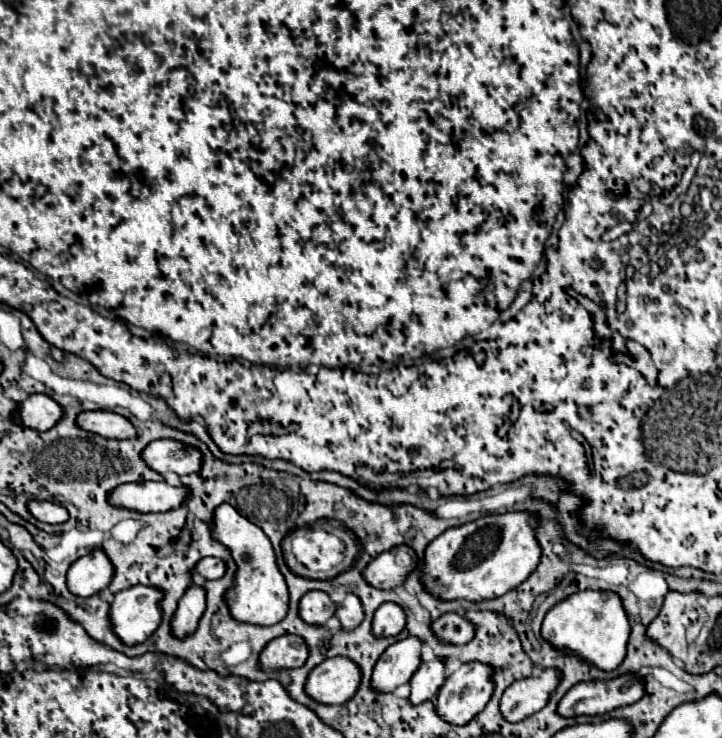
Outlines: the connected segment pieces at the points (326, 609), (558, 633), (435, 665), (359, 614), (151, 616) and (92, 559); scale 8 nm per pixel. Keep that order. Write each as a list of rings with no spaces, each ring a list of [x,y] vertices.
[[[310,591],[300,599],[298,617],[308,625],[324,625],[334,615],[336,603],[324,591]]]
[[[604,591],[574,593],[548,611],[542,623],[542,639],[558,651],[572,651],[584,663],[602,671],[614,671],[626,657],[630,625],[620,597]]]
[[[432,659],[428,663],[422,663],[410,679],[408,701],[412,705],[420,705],[424,701],[434,699],[434,695],[438,693],[438,687],[442,687],[446,679],[444,669],[446,669],[446,663],[442,663],[442,659]]]
[[[346,595],[342,603],[338,603],[336,607],[336,617],[342,625],[344,631],[352,631],[354,627],[358,627],[364,619],[364,611],[362,611],[362,603],[356,595]]]
[[[142,585],[114,595],[110,603],[110,627],[124,645],[144,643],[158,629],[158,599],[162,599],[162,591]]]
[[[96,549],[70,565],[66,573],[66,585],[68,591],[76,597],[92,597],[108,587],[112,575],[114,567],[110,559]]]

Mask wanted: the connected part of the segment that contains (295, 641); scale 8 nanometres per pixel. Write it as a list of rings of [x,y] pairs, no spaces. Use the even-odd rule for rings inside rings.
[[[282,635],[282,637],[272,639],[258,657],[260,667],[264,671],[302,667],[306,659],[308,659],[308,647],[304,639],[296,635]]]

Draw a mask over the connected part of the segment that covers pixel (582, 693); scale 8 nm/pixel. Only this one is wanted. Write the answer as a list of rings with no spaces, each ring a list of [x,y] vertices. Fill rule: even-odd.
[[[624,675],[610,681],[578,683],[558,703],[556,713],[562,717],[580,715],[604,715],[612,709],[636,703],[644,695],[644,685],[632,675]]]

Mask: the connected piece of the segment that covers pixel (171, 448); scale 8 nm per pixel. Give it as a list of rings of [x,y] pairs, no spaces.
[[[160,439],[160,441],[150,441],[146,449],[140,453],[144,459],[146,467],[152,471],[166,475],[166,473],[176,473],[176,475],[190,475],[198,471],[200,467],[200,451],[194,447],[186,447],[178,441],[172,439]]]

